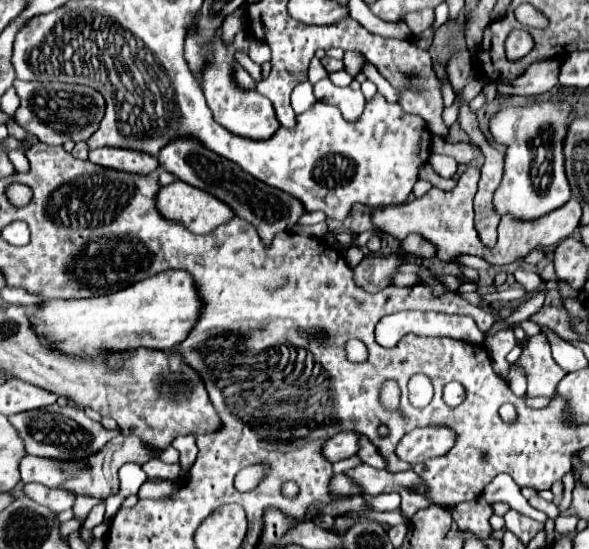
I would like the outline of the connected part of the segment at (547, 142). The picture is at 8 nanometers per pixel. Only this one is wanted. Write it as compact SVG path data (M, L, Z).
M567 102L503 108L491 116L489 132L497 144L507 148L505 174L493 198L493 204L501 216L513 214L521 220L533 220L563 206L571 198L563 158L563 138L567 136L571 118L573 110Z

